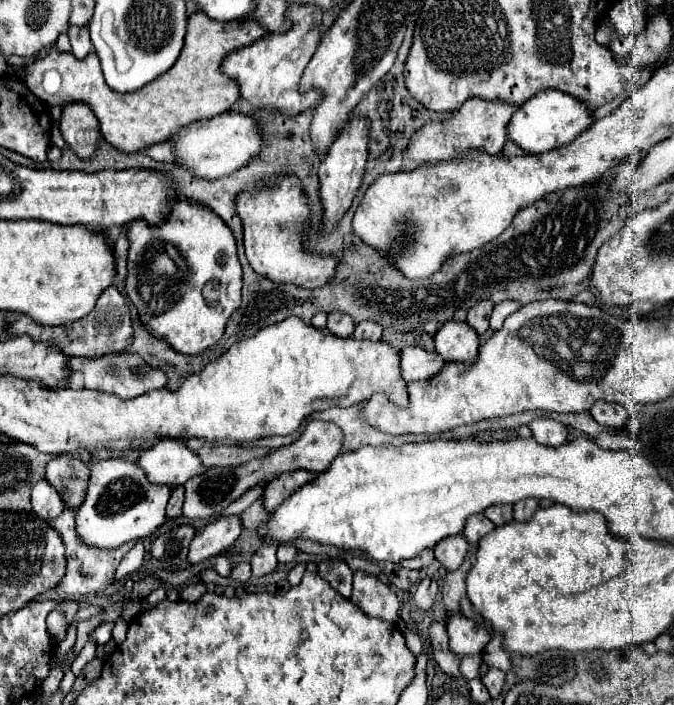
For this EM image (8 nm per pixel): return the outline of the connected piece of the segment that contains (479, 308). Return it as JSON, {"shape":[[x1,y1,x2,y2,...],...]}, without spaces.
{"shape":[[480,301,478,305,474,305,470,311,468,311,468,317,466,317,466,323,478,333,478,335,484,335,490,327,488,327,488,317,492,313,492,303,490,301]]}

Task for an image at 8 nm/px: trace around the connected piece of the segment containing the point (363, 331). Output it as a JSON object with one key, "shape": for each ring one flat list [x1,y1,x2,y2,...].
{"shape":[[362,321,356,325,354,331,354,339,368,339,368,341,380,341,382,335,382,327,378,327,378,323,370,323,370,321]]}

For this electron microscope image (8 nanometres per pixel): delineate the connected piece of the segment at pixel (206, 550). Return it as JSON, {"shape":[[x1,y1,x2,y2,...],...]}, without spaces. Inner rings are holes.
{"shape":[[236,515,222,517,222,519,208,523,192,539,188,561,192,565,196,565,196,563,200,563,212,555,220,555,220,553,228,551,234,545,234,541,238,539,240,531,242,531,242,521]]}

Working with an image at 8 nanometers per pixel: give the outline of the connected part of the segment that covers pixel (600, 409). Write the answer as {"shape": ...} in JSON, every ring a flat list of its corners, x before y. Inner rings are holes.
{"shape":[[594,403,588,411,592,415,592,419,604,427,610,427,610,429,622,429,624,423,626,423,626,411,622,405,618,403]]}

